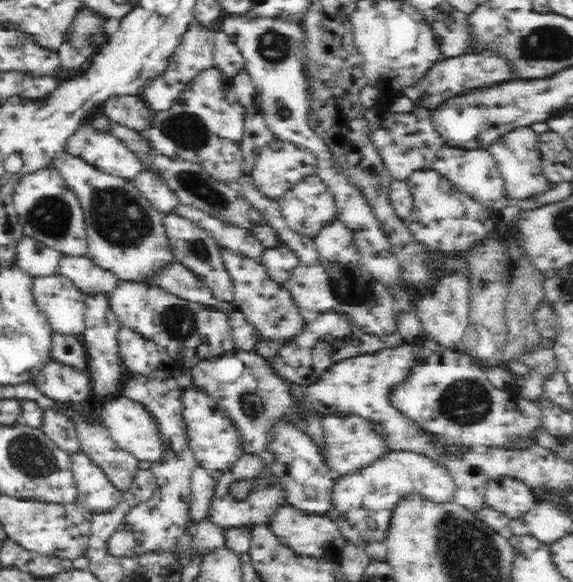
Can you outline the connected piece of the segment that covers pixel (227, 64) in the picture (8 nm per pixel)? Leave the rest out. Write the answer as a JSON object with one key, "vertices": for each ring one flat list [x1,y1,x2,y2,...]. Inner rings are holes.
{"vertices":[[216,27,216,39,214,48,213,68,222,75,236,76,242,68,245,68,246,59,240,51,240,47,232,41,232,37]]}

